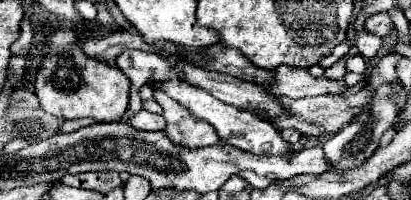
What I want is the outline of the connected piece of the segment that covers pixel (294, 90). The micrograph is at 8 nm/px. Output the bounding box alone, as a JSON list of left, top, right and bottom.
[262,65,348,99]

